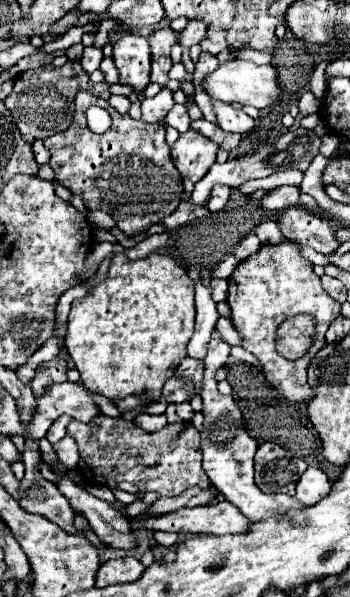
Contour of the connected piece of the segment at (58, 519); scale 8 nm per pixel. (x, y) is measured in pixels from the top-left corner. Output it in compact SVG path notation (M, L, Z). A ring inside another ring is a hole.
M25 437L25 451L23 451L23 463L25 463L25 477L21 479L21 493L19 493L19 505L33 515L43 515L49 521L57 523L67 533L81 533L73 527L75 511L71 509L69 501L61 497L57 485L45 481L39 471L41 453L35 439Z

